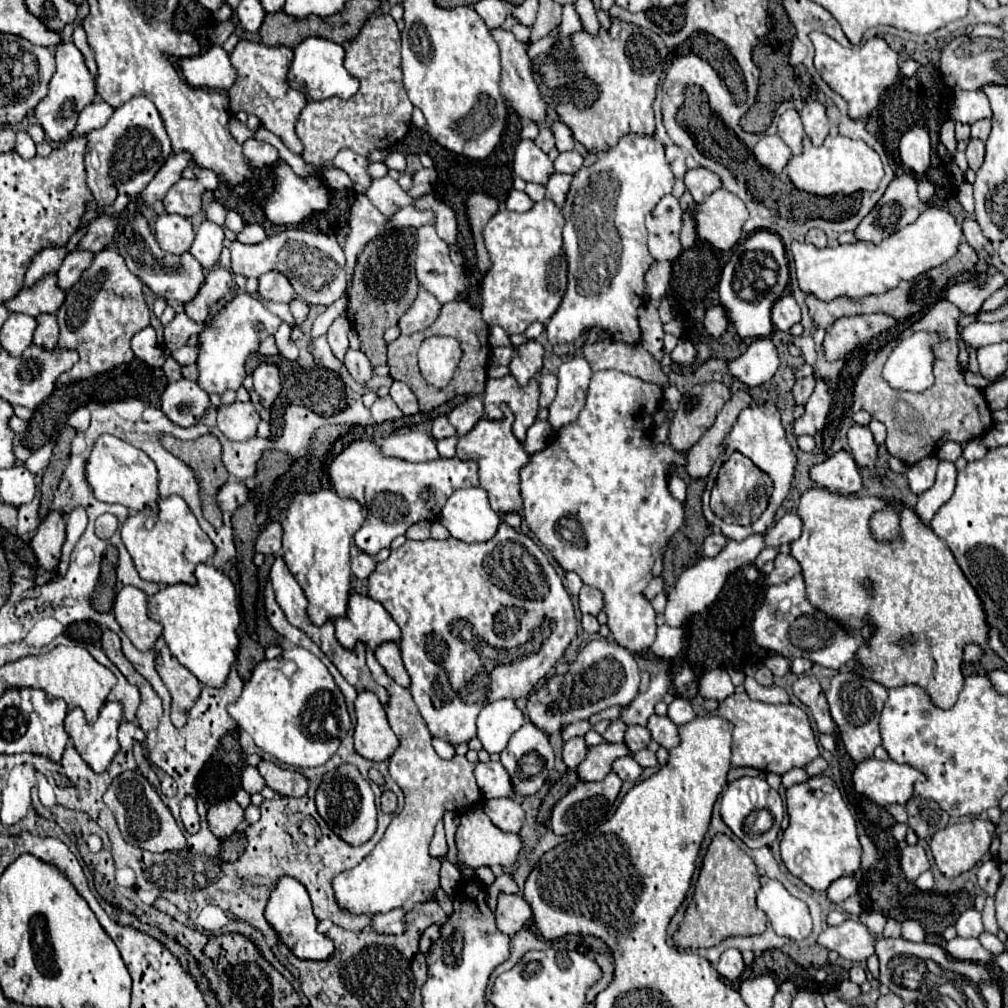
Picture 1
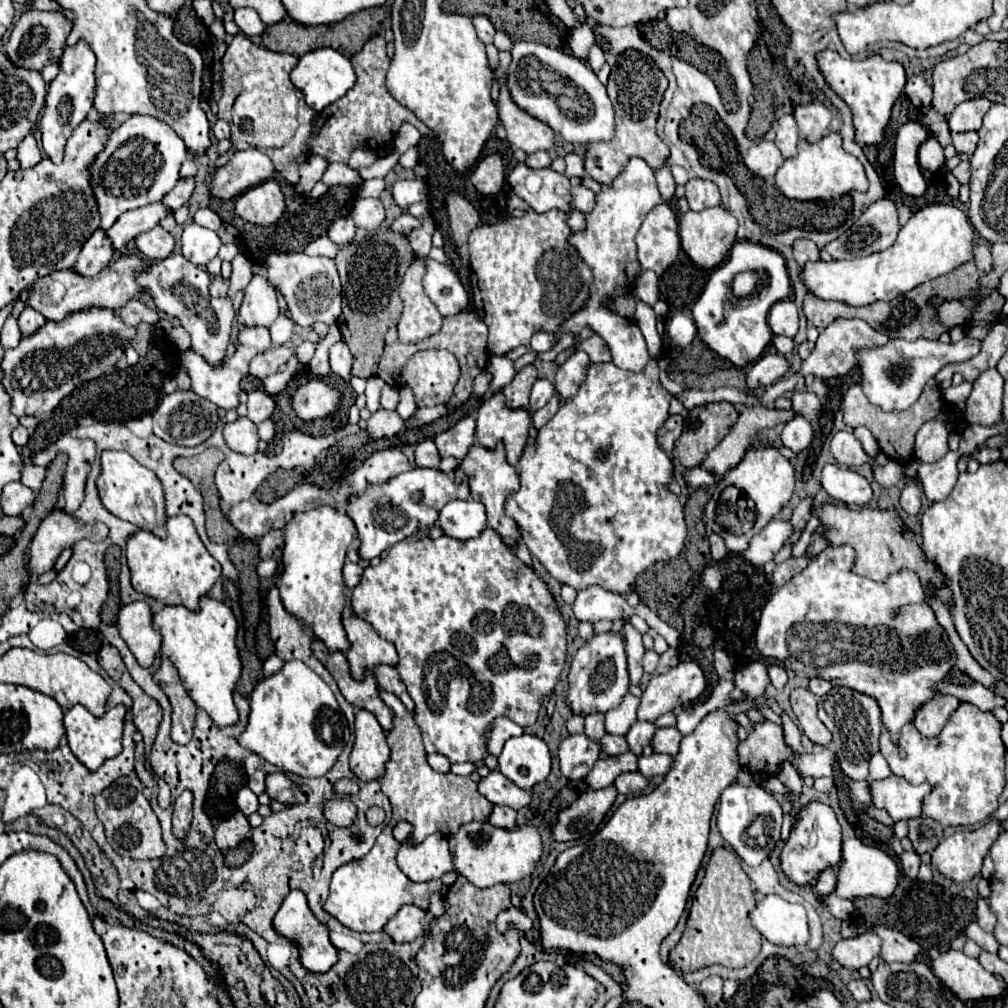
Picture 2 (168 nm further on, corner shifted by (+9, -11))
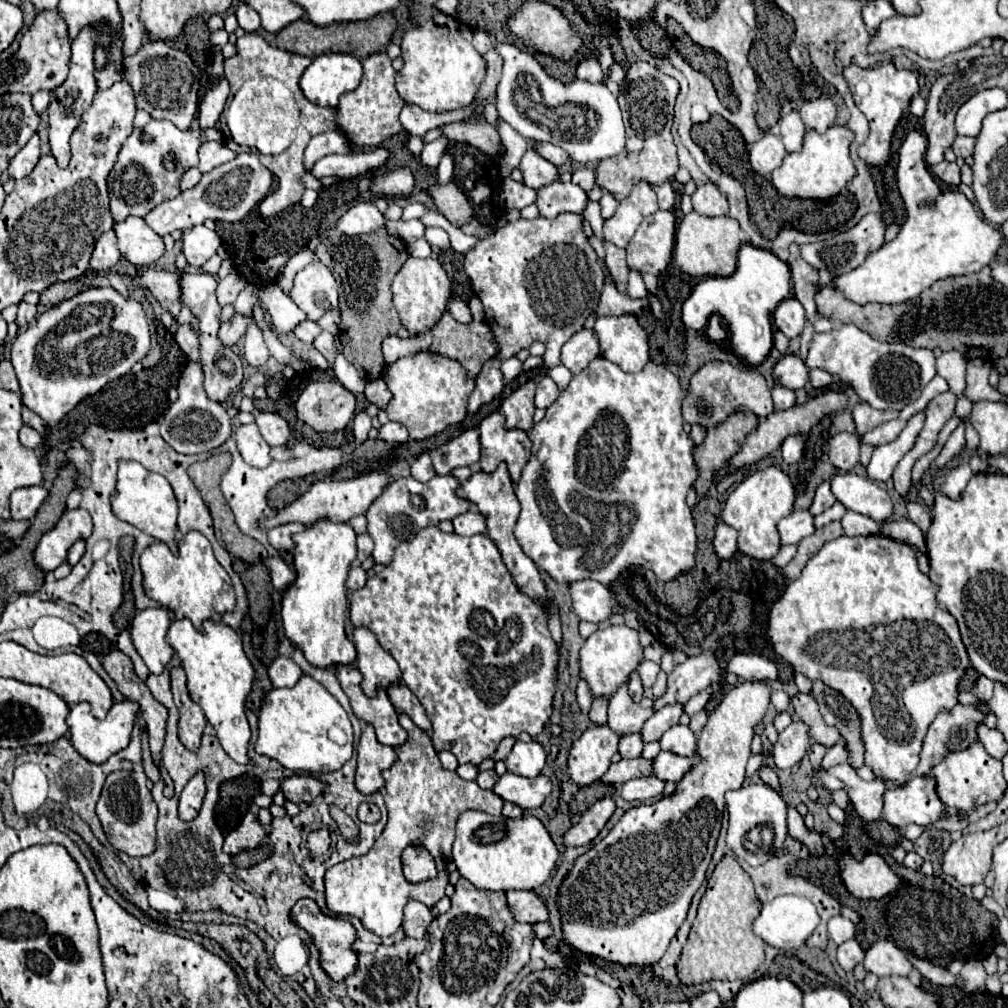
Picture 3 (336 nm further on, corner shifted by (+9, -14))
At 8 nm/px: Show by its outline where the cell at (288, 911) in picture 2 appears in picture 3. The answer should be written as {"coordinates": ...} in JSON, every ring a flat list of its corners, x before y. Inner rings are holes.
{"coordinates":[[303,898,303,900,299,900,293,906,291,918,313,936,313,942,315,942,315,946,321,952,321,966,325,968,325,972,335,982,343,982,347,976,351,976,351,972,355,972,355,964,359,964,357,952,353,948,357,932,355,932,355,928,353,928,351,922,347,922,341,916,327,916,327,914,323,914,321,908,313,900,309,900,309,898]]}

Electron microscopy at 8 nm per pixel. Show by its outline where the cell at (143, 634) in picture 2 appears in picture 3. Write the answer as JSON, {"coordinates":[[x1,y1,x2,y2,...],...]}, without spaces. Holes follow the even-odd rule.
{"coordinates":[[147,608,137,612,131,624,133,644,153,674,161,674,175,654,165,640,171,622,171,612,167,608]]}

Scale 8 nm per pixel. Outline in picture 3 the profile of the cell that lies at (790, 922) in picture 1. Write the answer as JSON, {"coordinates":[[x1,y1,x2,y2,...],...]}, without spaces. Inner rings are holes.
{"coordinates":[[779,896,763,906,759,918,753,922,753,932,773,948,797,950,813,934,817,924,819,924,819,914,811,900,803,896]]}

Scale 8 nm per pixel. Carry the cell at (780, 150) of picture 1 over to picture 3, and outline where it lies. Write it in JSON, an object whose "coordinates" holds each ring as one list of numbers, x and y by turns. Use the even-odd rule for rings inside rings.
{"coordinates":[[765,134,761,140,757,140,751,146,749,162,757,174,767,176,783,162,785,154,787,154,787,150,785,150,781,138,775,134]]}

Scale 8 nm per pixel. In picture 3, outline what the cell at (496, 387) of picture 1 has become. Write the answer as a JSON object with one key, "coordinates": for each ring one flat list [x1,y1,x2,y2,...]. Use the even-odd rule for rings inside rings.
{"coordinates":[[501,412,489,414,481,426,481,462,483,472,493,472,499,462,505,462,513,484,519,482,521,470,531,456,531,440,523,430,507,430]]}

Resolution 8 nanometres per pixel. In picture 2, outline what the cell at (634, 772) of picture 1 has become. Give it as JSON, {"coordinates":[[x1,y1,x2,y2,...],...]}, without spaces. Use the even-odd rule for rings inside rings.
{"coordinates":[[621,773,617,779,615,779,615,789,623,795,633,795,633,793,639,793,647,787,647,779,641,775,641,773]]}

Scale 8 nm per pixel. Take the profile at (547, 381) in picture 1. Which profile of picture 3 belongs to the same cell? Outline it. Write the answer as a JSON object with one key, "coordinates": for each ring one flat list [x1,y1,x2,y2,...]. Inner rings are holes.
{"coordinates":[[543,376,541,382,537,384,535,406,537,406,537,408,549,408,557,398,559,398,559,388,557,388,557,384,555,384,549,376]]}

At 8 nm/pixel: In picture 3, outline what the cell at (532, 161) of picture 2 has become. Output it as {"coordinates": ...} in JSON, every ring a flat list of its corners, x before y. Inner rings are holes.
{"coordinates":[[533,148,525,150,525,154,519,162,519,170,523,174,525,186,529,186,533,190,539,190,539,188,559,180,557,168,551,162,547,162,543,156,539,156,537,150,533,150]]}

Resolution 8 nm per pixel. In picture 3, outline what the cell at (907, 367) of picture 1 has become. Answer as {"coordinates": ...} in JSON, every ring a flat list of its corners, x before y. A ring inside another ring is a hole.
{"coordinates":[[837,322,833,330,813,336,813,346,805,360,809,368,823,368,825,372,839,376,845,384,855,388,861,400,873,408,901,410,915,402,921,390,931,382,935,374,935,356,931,350,919,350,905,344,877,342,855,324]]}

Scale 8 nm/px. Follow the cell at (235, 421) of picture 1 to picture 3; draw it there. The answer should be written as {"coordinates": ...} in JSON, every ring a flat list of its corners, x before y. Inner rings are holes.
{"coordinates":[[257,424,239,426,235,430,235,440,237,440,237,448,247,464,251,464,255,468,265,468,271,464,271,456,269,456,271,446,263,440]]}

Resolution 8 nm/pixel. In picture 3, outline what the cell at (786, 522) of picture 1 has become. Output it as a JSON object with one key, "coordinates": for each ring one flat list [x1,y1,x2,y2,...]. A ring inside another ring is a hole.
{"coordinates":[[823,482,819,488,817,488,817,494,813,498,813,504,811,504,811,514,821,514,825,512,827,508,831,508,833,504,837,502,837,498,833,496,831,492,831,484,829,482]]}

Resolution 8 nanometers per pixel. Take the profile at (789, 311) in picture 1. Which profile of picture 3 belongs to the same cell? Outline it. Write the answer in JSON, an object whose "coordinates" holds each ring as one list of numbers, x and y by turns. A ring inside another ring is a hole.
{"coordinates":[[785,298,775,314,775,326,787,336,787,338,795,338,801,334,803,326,805,326,805,310,801,306,801,302,797,298]]}

